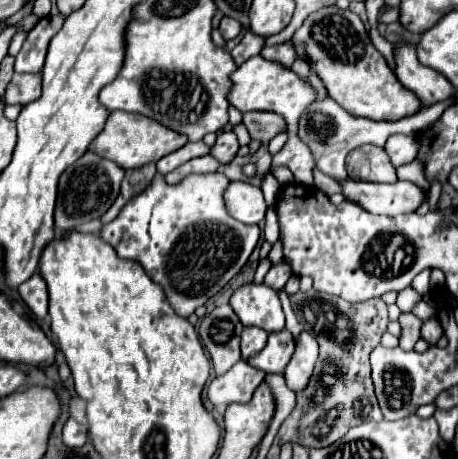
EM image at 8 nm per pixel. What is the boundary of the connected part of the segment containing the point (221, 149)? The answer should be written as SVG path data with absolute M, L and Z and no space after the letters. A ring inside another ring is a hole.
M234 131L218 133L218 139L216 139L210 155L214 155L220 163L228 163L238 153L238 147L240 147L240 143L238 143L238 137Z

